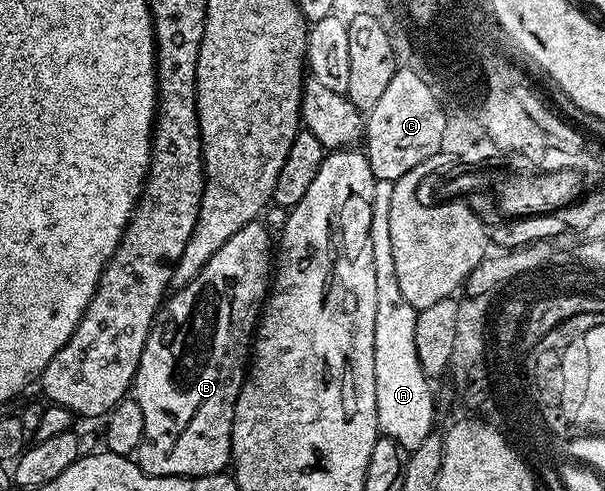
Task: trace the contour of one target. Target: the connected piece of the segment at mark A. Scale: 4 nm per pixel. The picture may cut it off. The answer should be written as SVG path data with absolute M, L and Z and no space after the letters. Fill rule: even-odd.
M377 181L376 194L372 196L370 243L374 279L378 279L378 312L374 314L374 383L381 434L411 451L434 431L432 420L436 417L436 405L432 402L432 389L428 386L431 385L430 378L418 363L418 351L414 351L414 323L418 311L406 303L394 271L394 247L390 247L388 218L392 186L391 181Z

